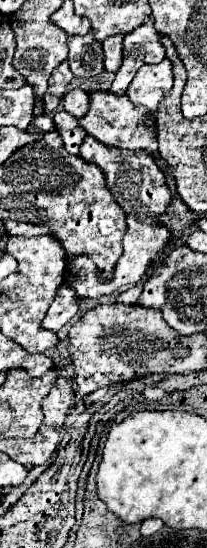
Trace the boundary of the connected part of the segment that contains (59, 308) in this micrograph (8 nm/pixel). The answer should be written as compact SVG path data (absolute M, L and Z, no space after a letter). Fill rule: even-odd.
M60 285L42 325L50 331L60 331L76 313L78 313L76 291L72 291L72 287L68 287L68 285Z

